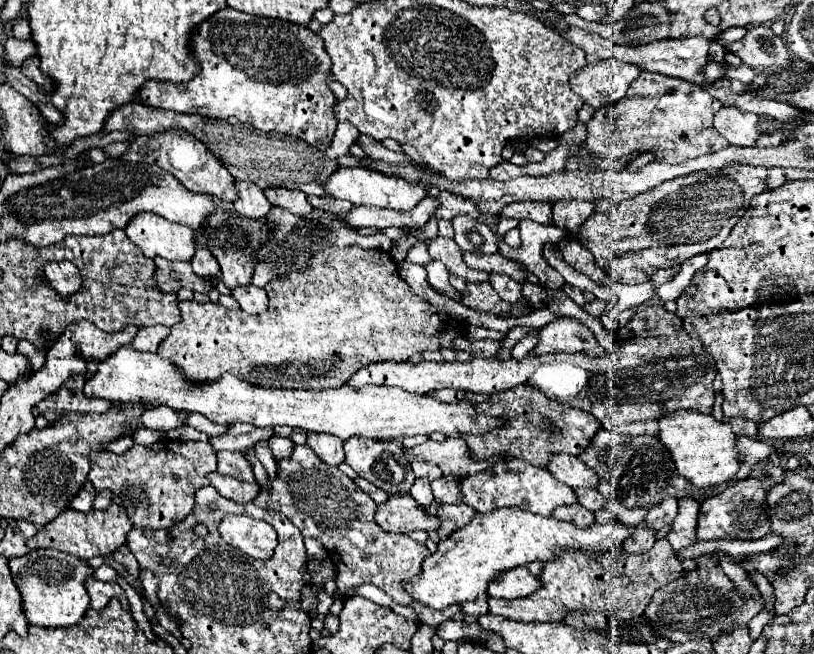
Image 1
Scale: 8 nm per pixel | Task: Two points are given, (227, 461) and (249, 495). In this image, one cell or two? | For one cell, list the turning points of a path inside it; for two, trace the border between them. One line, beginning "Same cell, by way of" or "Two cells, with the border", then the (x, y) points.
Two cells, with the border (217, 471), (221, 473), (221, 475), (228, 475), (229, 477), (239, 479), (239, 481), (244, 481), (247, 483), (256, 483)

